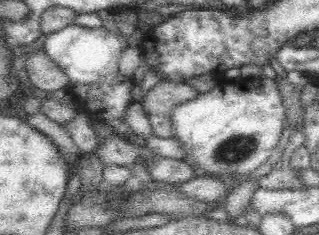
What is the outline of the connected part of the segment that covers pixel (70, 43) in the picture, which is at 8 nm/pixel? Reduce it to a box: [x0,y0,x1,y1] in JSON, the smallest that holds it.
[43,23,136,138]

